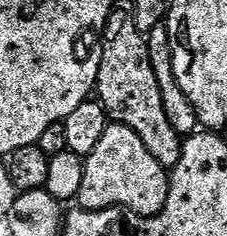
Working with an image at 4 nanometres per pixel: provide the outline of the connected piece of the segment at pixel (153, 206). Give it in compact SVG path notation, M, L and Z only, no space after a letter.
M110 124L106 132L102 132L102 140L98 140L94 152L84 159L78 206L82 210L123 208L143 218L152 218L164 211L169 181L169 171L150 156L150 148L142 144L138 132Z

